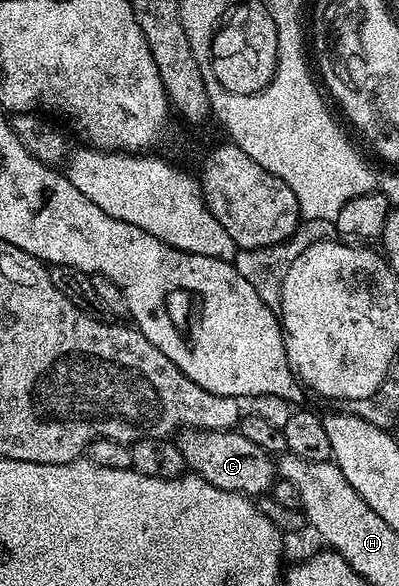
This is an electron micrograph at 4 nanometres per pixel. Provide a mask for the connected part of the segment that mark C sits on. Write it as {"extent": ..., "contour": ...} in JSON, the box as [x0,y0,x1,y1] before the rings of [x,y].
{"extent":[176,429,276,497],"contour":[[[182,429],[177,432],[176,442],[184,457],[186,467],[204,481],[216,485],[216,489],[259,497],[267,494],[276,482],[276,463],[270,452],[260,449],[260,445],[248,441],[248,437],[244,437],[241,430],[195,431],[193,429]]]}

